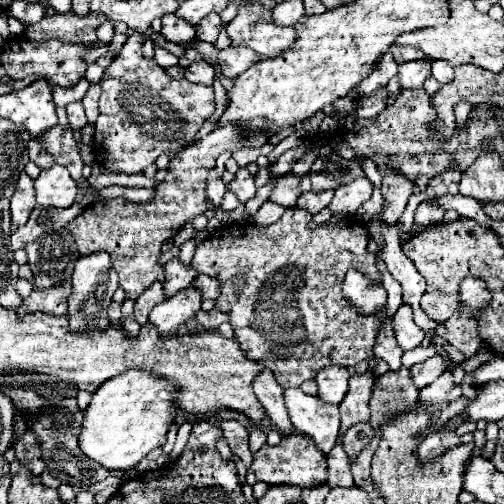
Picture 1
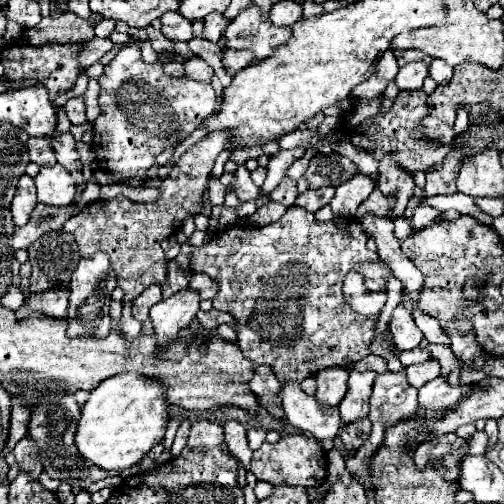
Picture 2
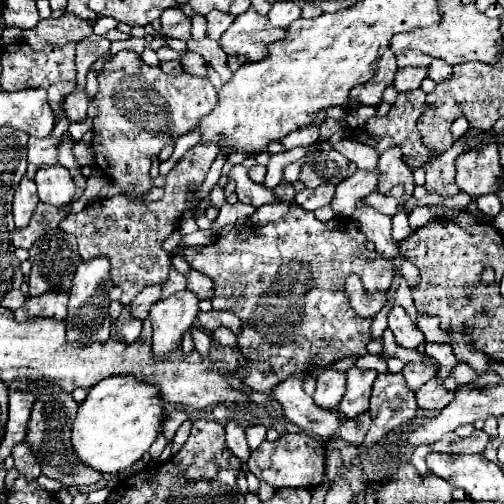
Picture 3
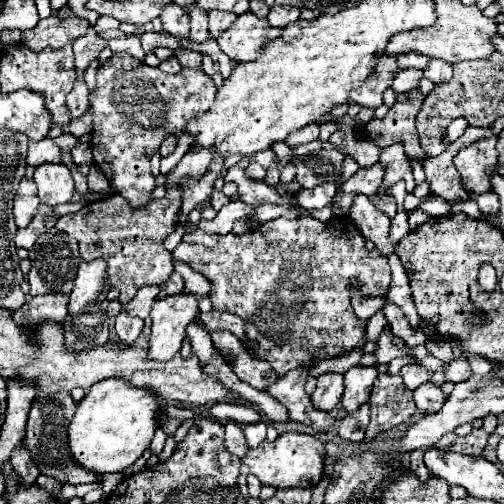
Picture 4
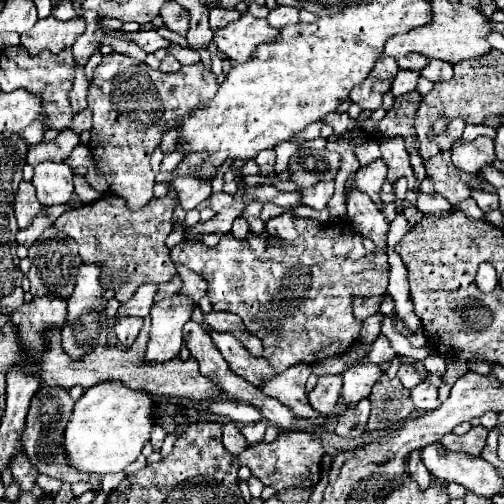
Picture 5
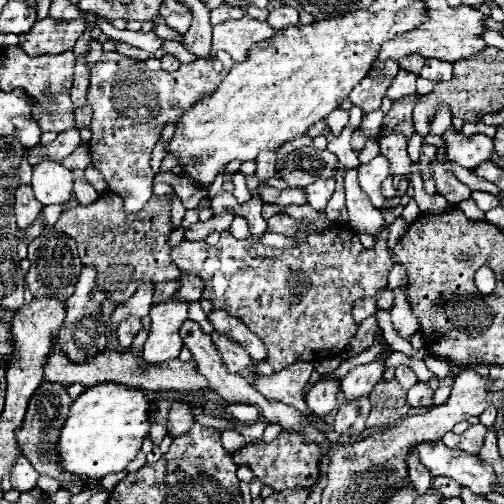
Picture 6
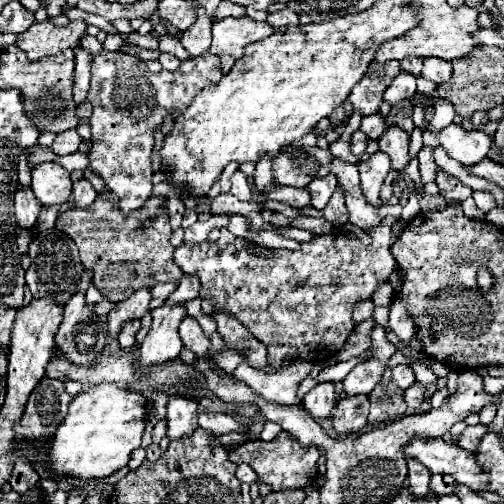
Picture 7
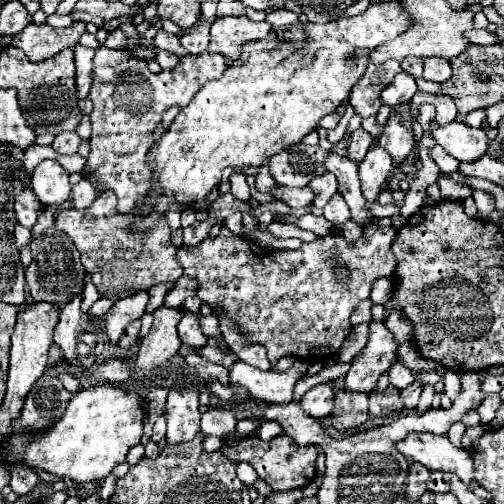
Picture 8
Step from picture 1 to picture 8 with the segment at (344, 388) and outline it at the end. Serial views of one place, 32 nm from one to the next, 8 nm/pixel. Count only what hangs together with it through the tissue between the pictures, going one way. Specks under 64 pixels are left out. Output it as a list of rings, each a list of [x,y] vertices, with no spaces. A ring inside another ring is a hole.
[[[318,384],[316,388],[308,390],[300,400],[304,412],[308,412],[314,418],[330,416],[332,404],[334,404],[334,388],[330,384]]]

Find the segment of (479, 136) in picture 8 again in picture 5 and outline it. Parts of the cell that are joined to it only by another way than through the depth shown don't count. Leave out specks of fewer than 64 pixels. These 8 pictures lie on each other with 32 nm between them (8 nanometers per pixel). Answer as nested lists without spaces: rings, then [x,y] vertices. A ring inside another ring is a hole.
[[[480,136],[470,144],[460,144],[452,148],[452,164],[464,172],[468,172],[476,180],[476,190],[482,190],[484,176],[480,176],[484,166],[492,166],[496,160],[494,140]]]

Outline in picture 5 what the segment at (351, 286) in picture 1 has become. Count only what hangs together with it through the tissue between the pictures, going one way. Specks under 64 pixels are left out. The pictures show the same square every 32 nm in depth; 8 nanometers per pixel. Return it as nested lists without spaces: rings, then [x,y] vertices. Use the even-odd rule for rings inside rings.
[[[356,296],[356,300],[352,300],[354,316],[358,320],[366,320],[368,316],[372,316],[372,314],[376,314],[380,310],[380,304],[382,304],[382,296],[372,296],[372,298]]]

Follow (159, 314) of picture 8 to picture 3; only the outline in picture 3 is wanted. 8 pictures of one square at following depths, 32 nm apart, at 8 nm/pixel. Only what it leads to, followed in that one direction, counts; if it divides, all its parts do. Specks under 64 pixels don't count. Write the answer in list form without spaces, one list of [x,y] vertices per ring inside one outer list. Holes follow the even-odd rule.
[[[180,290],[166,300],[158,300],[150,308],[150,320],[154,328],[152,348],[156,358],[166,358],[180,346],[184,330],[192,326],[198,312],[198,296],[190,290]]]

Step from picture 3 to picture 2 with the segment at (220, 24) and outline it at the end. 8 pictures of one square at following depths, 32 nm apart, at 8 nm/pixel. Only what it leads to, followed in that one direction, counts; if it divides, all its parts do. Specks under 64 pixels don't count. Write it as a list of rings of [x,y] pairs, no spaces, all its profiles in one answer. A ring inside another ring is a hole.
[[[212,12],[204,18],[204,32],[202,32],[202,38],[204,40],[210,40],[210,42],[216,42],[220,38],[220,34],[226,30],[230,20],[226,20],[220,12]]]

